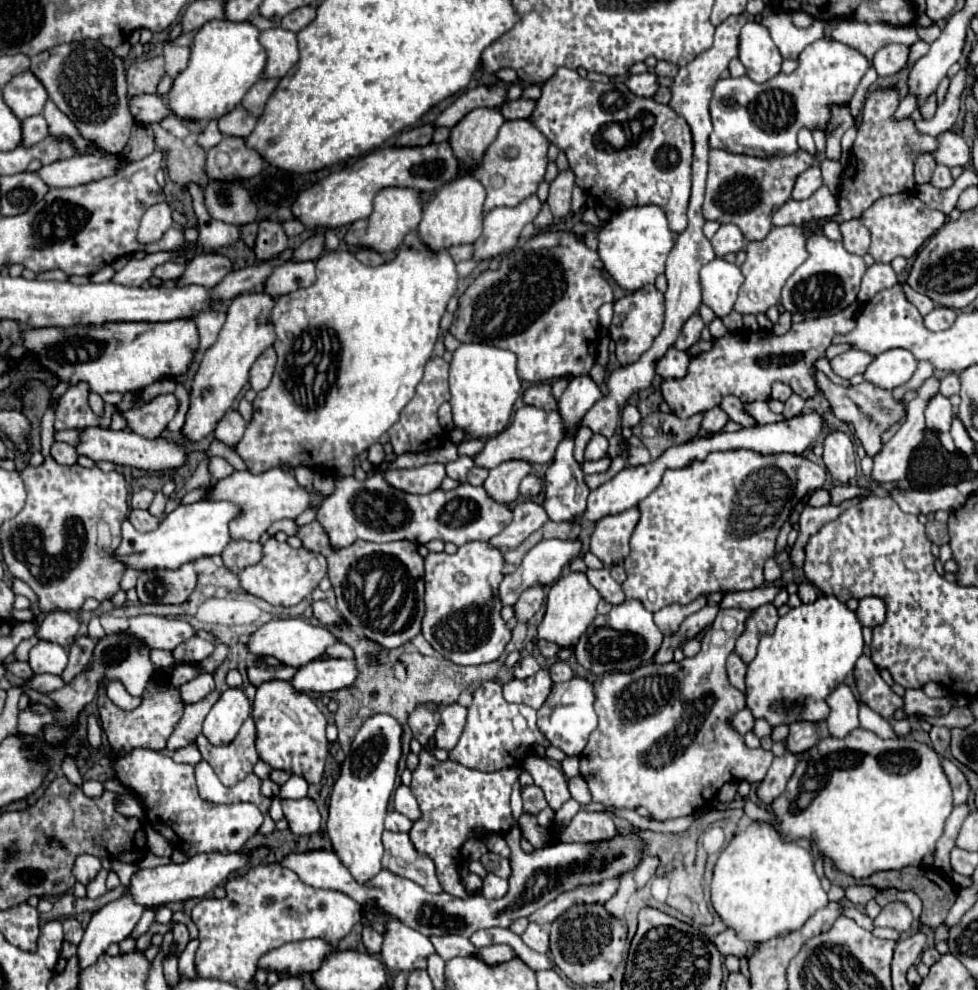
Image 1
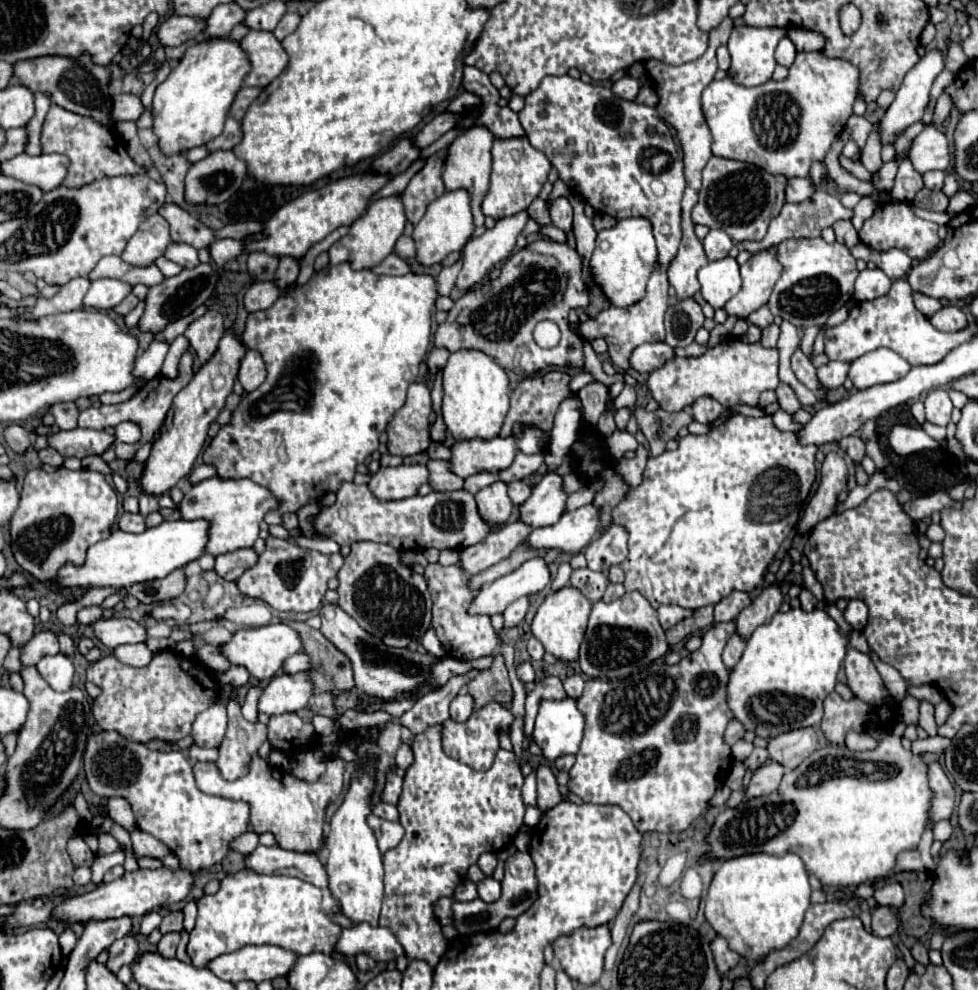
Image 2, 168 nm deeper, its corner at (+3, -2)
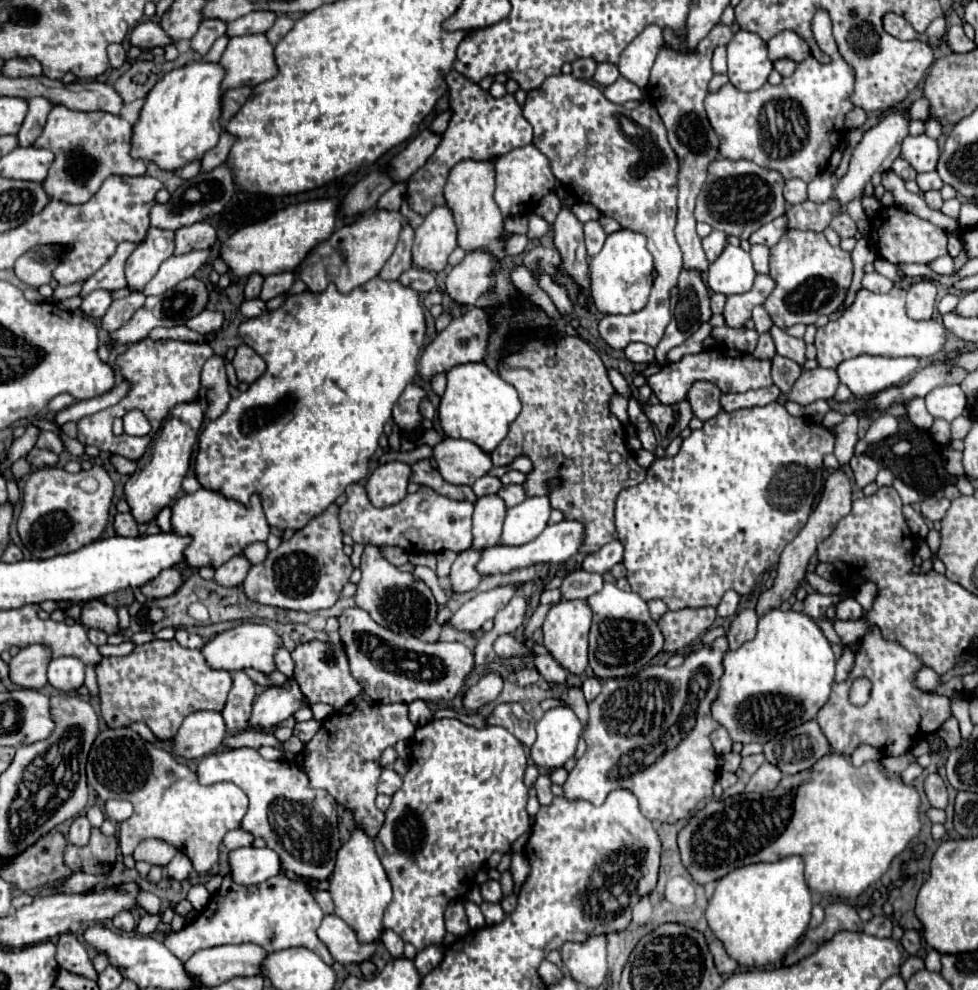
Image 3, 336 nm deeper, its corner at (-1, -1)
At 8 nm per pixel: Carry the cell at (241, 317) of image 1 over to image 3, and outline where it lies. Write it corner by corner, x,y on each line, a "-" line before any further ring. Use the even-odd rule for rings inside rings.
198,397
190,403
176,405
168,413
156,441
150,443
148,451
138,461
138,469
126,481
124,493
130,503
132,515
136,515
138,523
150,521
162,507
170,505
172,499
176,497
176,493
180,491
182,479
186,477
186,473
190,469
192,455
196,453
196,443
198,443
198,435
200,435
200,427
202,427
206,409
208,409
206,397

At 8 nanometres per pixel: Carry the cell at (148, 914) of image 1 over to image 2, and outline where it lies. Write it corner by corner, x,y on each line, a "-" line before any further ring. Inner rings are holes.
132,934
116,940
110,948
108,948
108,962
106,962
106,968
116,974
124,964
132,964
134,958
138,956
138,944
136,944
136,938

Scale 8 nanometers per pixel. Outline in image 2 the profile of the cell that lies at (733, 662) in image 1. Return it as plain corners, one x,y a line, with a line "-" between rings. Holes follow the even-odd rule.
734,632
734,634
730,636
726,648
724,648
724,654
722,654
722,660
724,660
724,664
726,664
728,670
734,668
734,664
740,660
744,648
746,648
746,640
744,640
738,632

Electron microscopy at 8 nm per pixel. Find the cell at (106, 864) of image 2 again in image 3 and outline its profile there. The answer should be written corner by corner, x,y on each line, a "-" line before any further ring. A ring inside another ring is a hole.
130,727
120,729
106,729
102,731
90,751
88,765
86,765
88,783
94,787
100,799
128,799
134,805
134,813
130,819
120,823
120,851
122,855
132,855
134,847
144,839
162,839
170,845
174,845
178,851
188,855
192,861
192,867
196,873
208,873
212,865
218,861
218,847
224,839
224,835
232,829
238,829
246,811
248,811
248,797
240,787
234,783
214,783
214,785
200,785
196,779
196,773
188,767
176,761
176,757
148,741
144,741
136,731

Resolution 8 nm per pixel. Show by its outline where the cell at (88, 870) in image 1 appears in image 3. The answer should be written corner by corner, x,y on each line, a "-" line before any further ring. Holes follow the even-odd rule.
84,815
76,817
74,823
72,823
72,827
70,827
70,831
68,831
68,841
70,841
72,845
76,845
76,847
88,845
90,829
92,829
92,827
90,827
90,823
88,823
88,819
86,819

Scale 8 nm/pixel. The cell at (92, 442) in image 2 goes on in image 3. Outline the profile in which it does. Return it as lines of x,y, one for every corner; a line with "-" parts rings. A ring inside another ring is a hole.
42,431
40,437
38,437
36,447
40,447
40,449
50,449
50,451
54,451
54,453
62,453
62,451
66,451
64,441
62,441
60,435
54,433
54,431

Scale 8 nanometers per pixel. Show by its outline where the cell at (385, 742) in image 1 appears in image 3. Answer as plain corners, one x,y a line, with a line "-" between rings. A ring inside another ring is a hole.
360,827
350,833
350,839
344,841
336,853
336,867
330,879
330,895
336,905
334,913
358,933
362,943
376,941
382,935
382,913
392,899
392,883
382,867
374,841

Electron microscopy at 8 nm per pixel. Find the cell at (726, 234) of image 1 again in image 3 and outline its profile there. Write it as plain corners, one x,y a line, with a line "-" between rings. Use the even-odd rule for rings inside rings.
712,231
708,237
702,239
702,247
704,247
710,263
720,257
720,253
726,249
726,245
728,245
728,235
724,231

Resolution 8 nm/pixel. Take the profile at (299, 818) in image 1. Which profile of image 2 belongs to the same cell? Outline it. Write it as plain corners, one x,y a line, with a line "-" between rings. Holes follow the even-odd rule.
258,754
252,756
248,762
248,772
238,780
224,780
220,776
220,770
214,762
196,762
194,764
194,778
198,782
198,788
212,796
228,796
232,800
244,800
250,804
250,828
256,834
270,832
274,834
276,842
284,850
292,852
312,852
318,854
324,846
324,816
326,806
330,804
330,798
336,790
344,792
344,762
340,758
332,758
326,764
326,772
314,780
298,780
290,772
282,772
272,768
264,758

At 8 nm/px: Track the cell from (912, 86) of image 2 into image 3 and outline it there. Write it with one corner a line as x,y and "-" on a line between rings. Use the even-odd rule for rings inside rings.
904,107
904,109
892,111
876,127
872,127
870,131
866,131
866,135
862,137
862,141
856,145
856,149
852,153
848,173
834,187
834,197
840,199
840,203
846,205
854,197
862,197
864,195
864,185
872,179
872,175
874,173
886,173
892,167
892,163
900,157
902,141
908,137
908,127
910,127
908,107

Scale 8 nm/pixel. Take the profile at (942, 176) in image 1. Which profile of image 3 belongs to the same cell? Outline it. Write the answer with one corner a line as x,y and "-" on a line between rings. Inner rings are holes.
928,171
928,173
920,173
918,175
918,179
916,179
916,183
918,183
918,187
922,189
922,191
930,191
930,189
942,189
942,179
940,179
940,175
938,175
938,171

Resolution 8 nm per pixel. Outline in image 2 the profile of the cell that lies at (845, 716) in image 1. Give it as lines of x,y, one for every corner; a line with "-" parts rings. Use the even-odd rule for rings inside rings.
848,732
846,736
846,746
852,750
852,752
858,752
858,750
874,750
878,746
878,742
868,736
866,732

